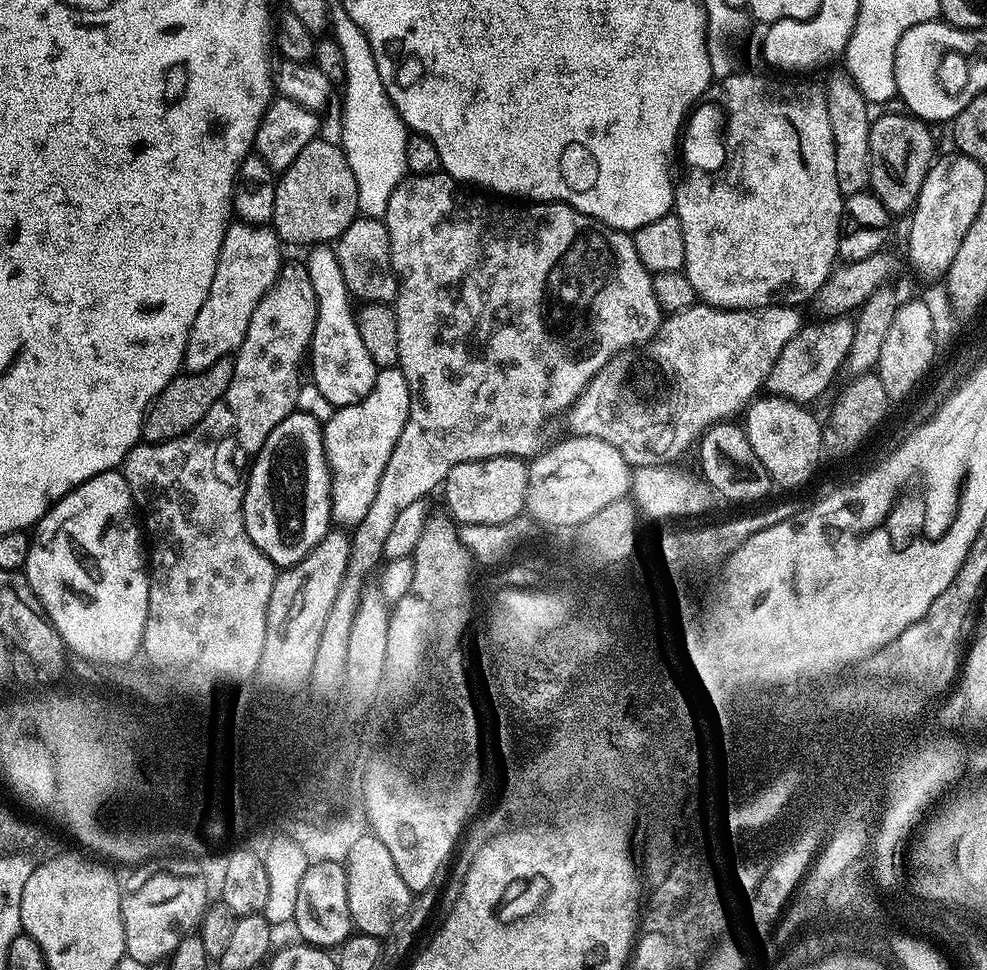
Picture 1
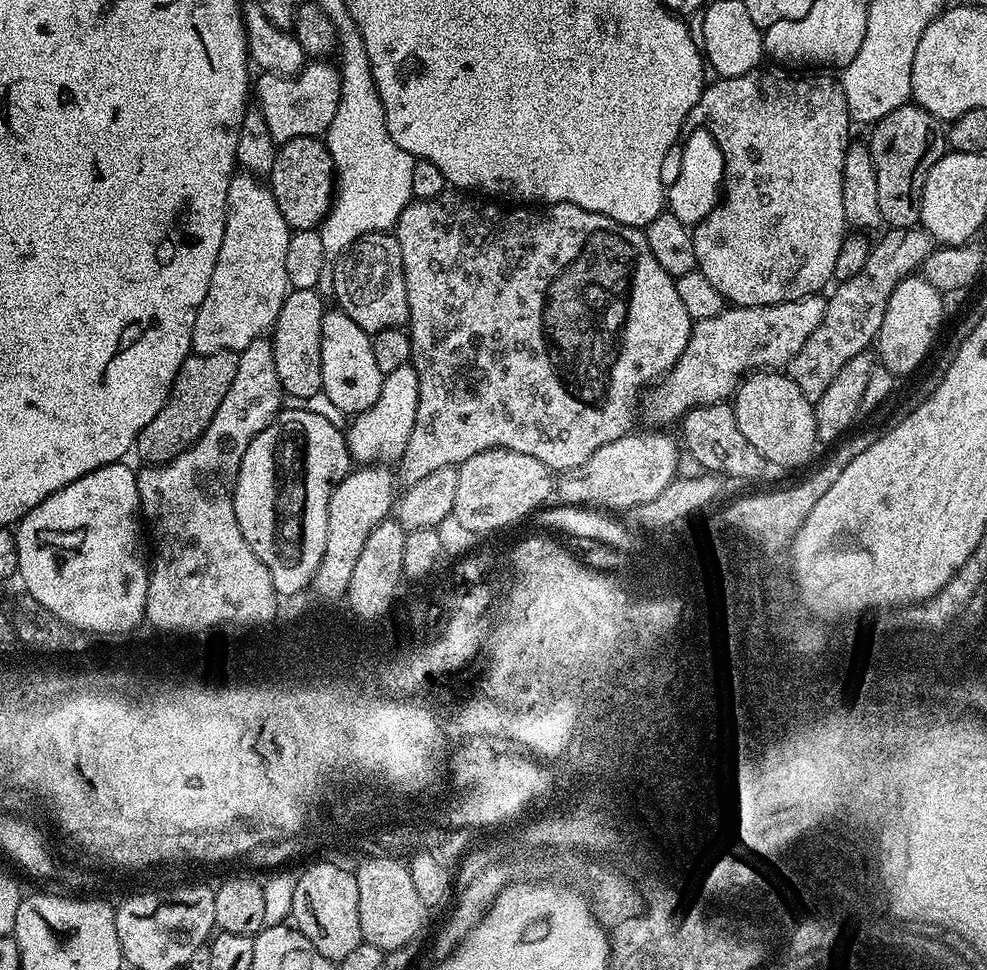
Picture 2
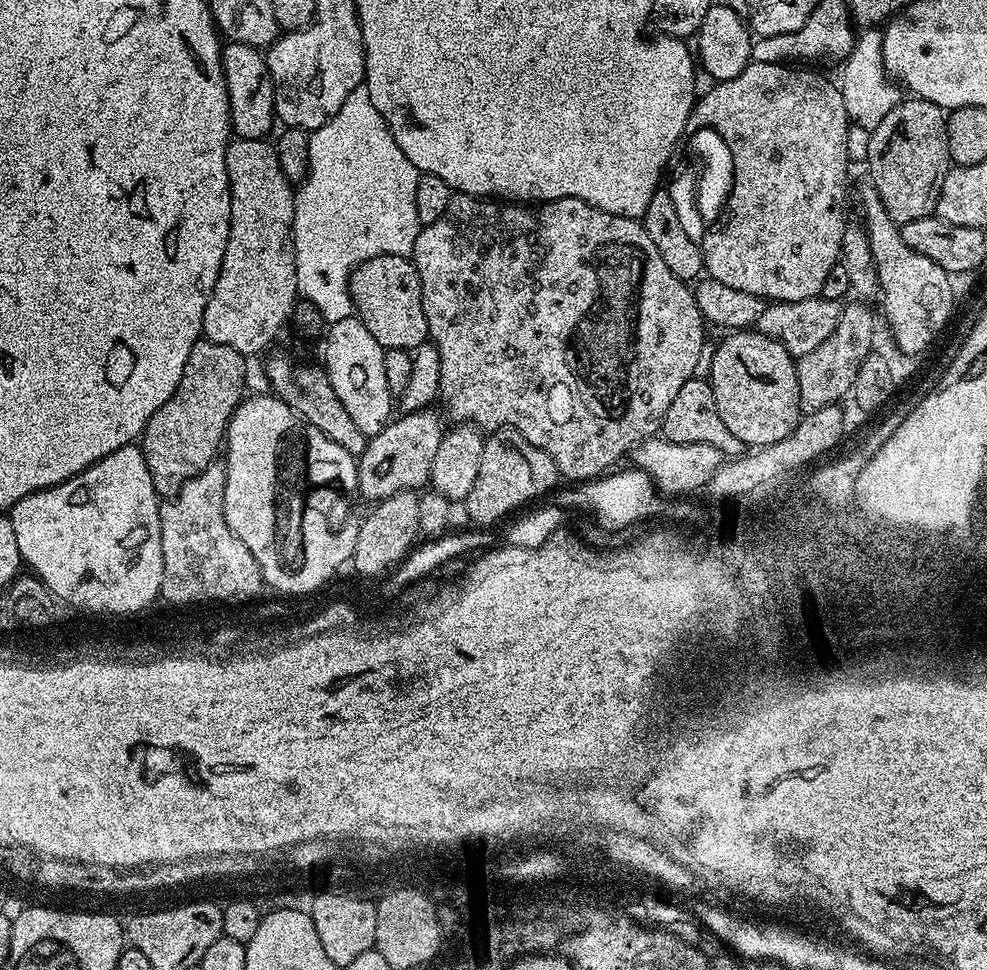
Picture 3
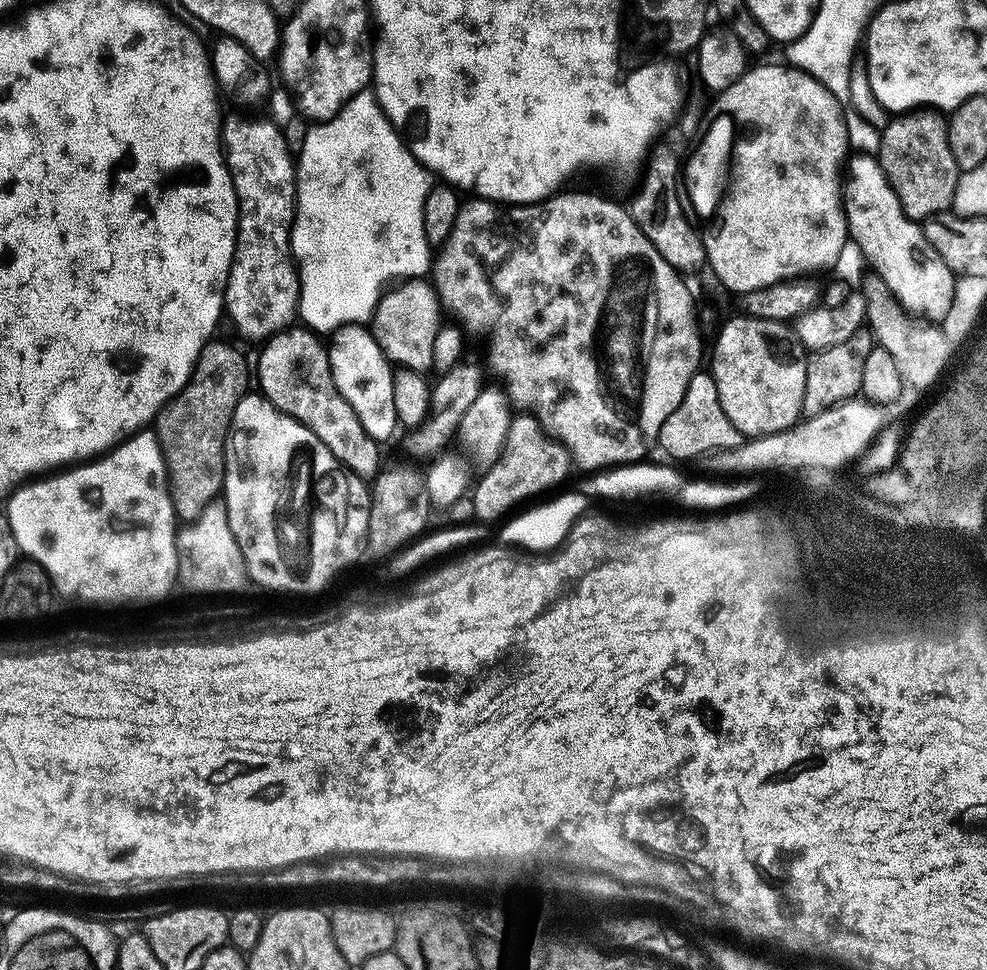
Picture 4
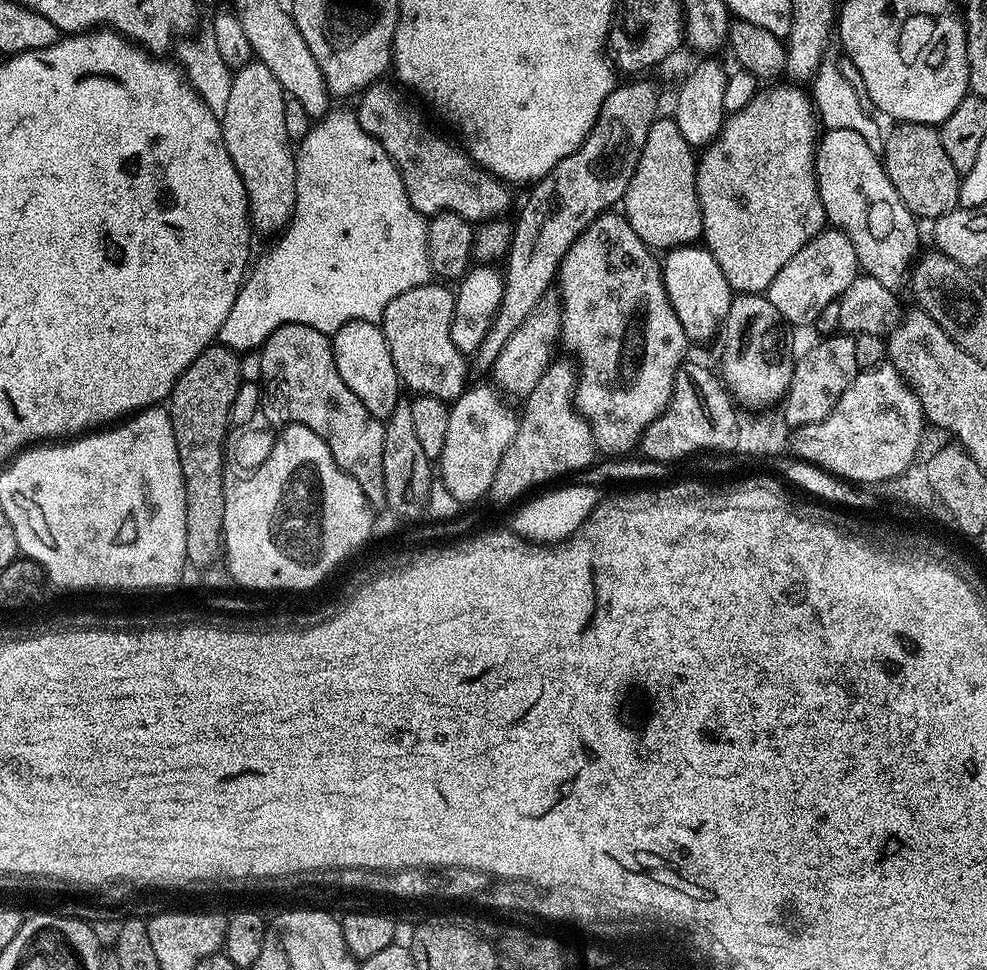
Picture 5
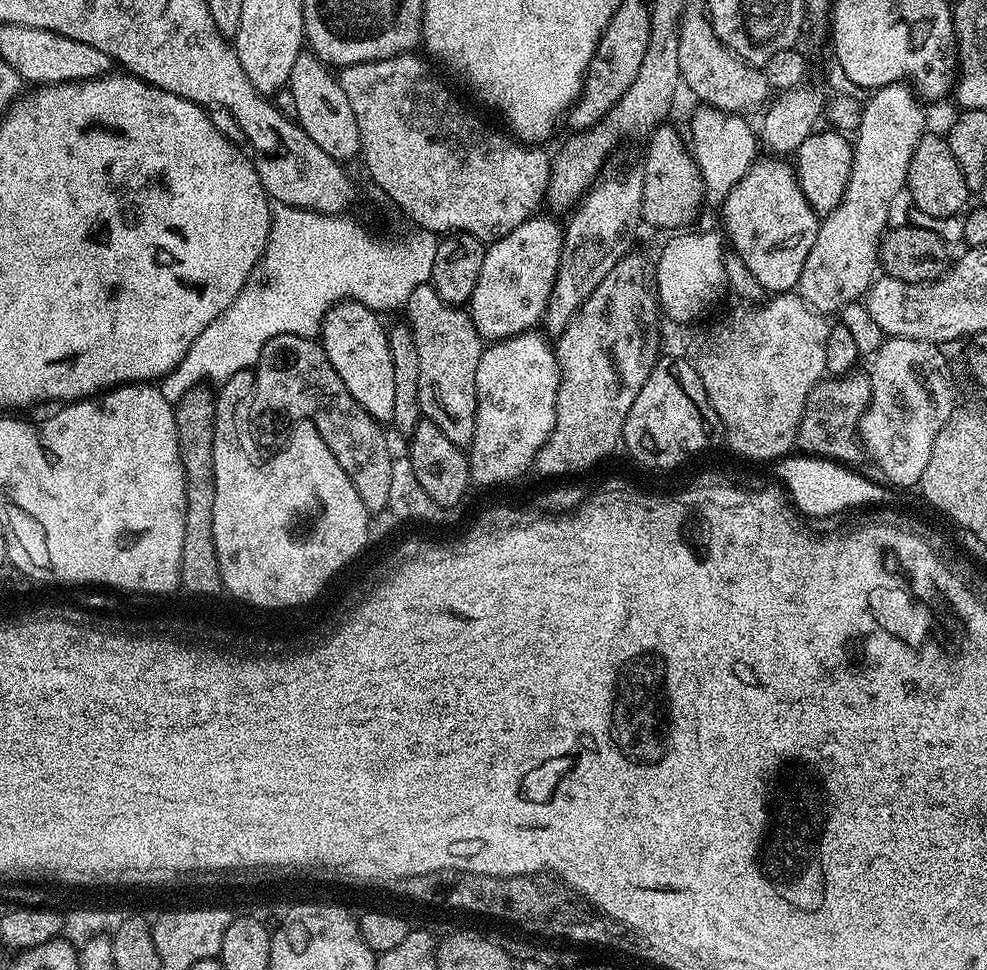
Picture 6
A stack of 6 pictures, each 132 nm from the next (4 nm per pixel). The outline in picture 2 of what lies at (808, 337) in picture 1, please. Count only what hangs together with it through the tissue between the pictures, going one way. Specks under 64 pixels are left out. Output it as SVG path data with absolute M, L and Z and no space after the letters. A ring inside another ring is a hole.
M923 226L915 228L894 228L889 227L888 233L880 241L871 245L871 252L866 258L866 264L861 272L855 274L848 281L842 281L835 285L836 293L827 297L824 305L824 317L822 322L818 322L818 330L806 338L806 346L794 354L794 358L789 360L786 365L786 375L802 390L802 394L810 401L818 401L822 394L826 394L826 386L838 378L838 372L850 358L854 358L859 352L867 352L873 347L876 335L880 332L882 318L886 314L886 302L890 302L890 294L896 289L896 285L904 279L905 276L913 273L921 267L924 259L930 255L934 249L932 235L926 231Z

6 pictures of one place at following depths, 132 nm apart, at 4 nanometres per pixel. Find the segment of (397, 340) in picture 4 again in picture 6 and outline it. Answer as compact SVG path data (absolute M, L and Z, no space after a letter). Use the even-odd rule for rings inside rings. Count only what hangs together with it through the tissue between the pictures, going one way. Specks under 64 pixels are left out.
M431 283L418 286L414 294L410 294L406 305L408 317L406 323L412 332L414 346L418 350L418 402L423 419L434 422L450 442L467 446L472 442L474 422L476 421L476 383L474 374L478 374L478 358L482 358L486 344L481 340L478 330L474 330L474 322L469 318L463 307L447 304L433 290Z

